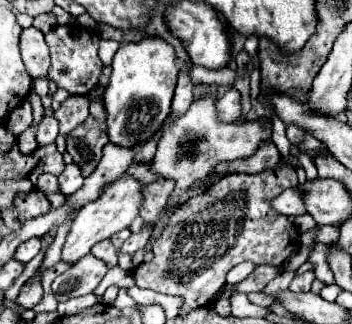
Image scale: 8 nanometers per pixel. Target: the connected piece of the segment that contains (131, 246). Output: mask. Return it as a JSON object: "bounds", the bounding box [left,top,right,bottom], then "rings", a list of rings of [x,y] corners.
{"bounds":[121,224,155,254],"rings":[[[145,224],[145,228],[143,228],[141,232],[133,234],[133,236],[131,236],[123,246],[121,246],[121,252],[125,252],[125,254],[135,254],[139,248],[143,248],[143,246],[147,244],[149,236],[151,236],[153,226],[155,226],[155,224]]]}

